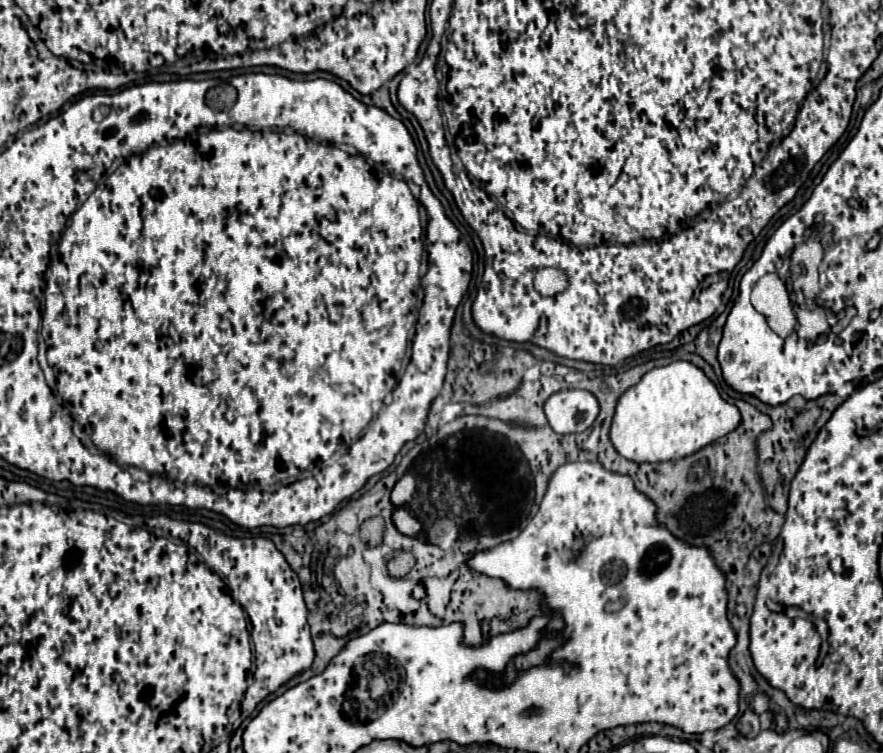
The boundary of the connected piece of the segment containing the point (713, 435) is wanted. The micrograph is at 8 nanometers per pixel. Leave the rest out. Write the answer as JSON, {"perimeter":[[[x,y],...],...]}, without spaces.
{"perimeter":[[[672,362],[652,368],[618,398],[610,424],[610,440],[626,460],[664,462],[696,454],[710,442],[732,432],[738,424],[738,408],[722,400],[718,388],[698,366],[692,362]]]}

